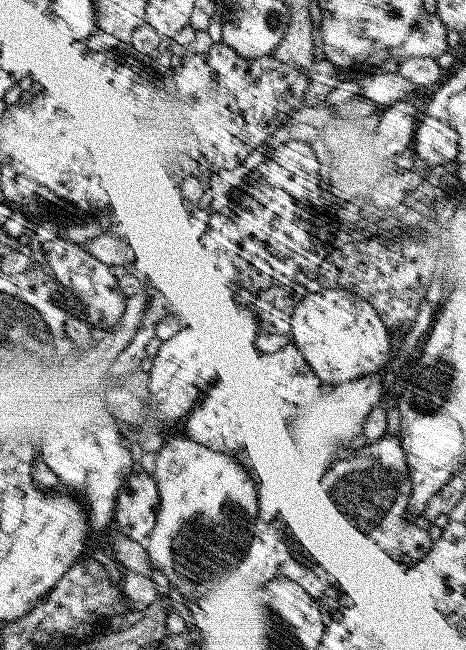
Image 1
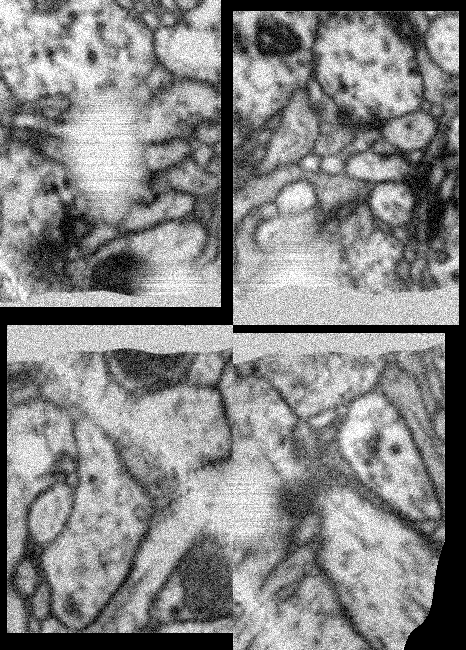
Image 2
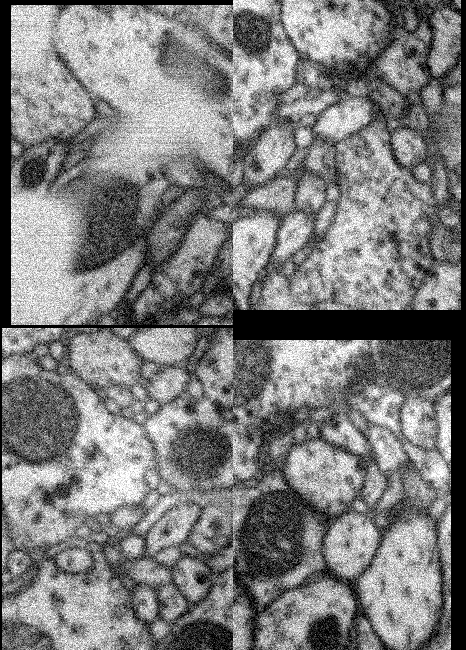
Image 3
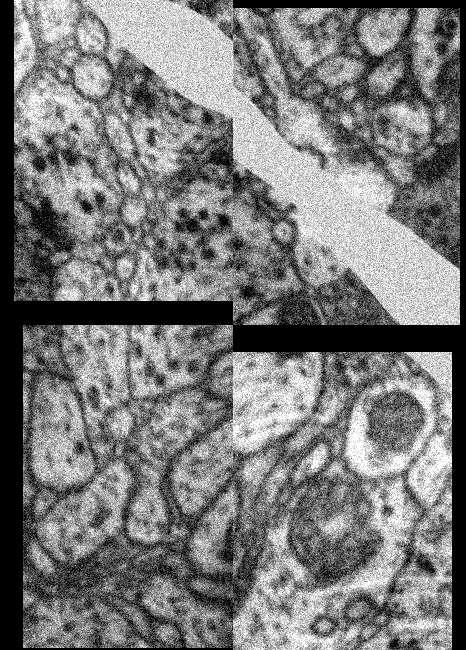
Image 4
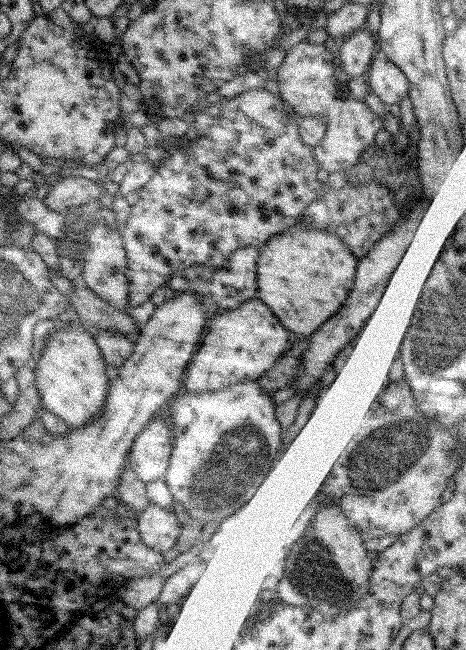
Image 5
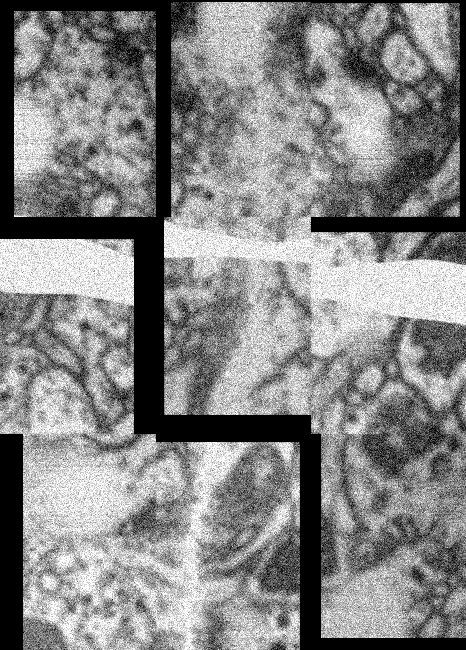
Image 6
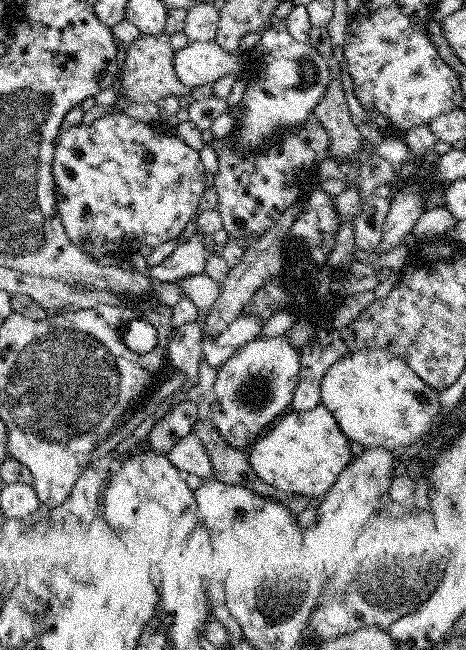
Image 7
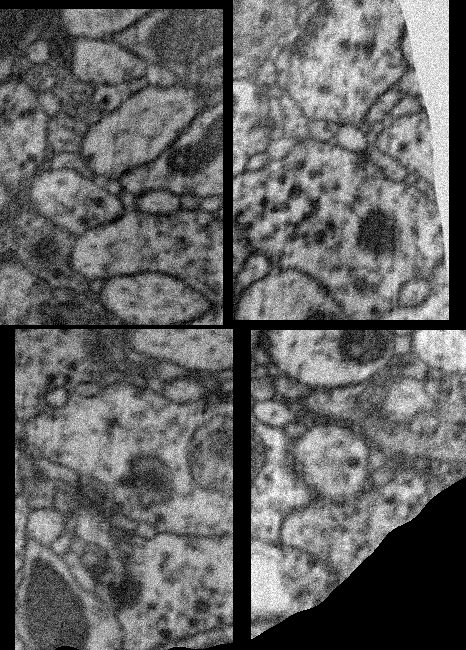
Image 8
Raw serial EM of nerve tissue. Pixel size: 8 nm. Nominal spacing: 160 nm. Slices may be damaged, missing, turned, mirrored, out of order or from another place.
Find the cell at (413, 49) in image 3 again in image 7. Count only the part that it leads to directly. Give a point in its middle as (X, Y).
(453, 127)

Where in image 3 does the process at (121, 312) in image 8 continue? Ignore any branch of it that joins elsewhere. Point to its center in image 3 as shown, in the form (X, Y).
(38, 97)

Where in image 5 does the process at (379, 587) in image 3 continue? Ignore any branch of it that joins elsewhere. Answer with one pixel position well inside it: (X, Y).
(223, 444)

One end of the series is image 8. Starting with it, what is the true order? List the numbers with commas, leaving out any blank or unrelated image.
8, 4, 6, 5, 1, 7, 2, 3

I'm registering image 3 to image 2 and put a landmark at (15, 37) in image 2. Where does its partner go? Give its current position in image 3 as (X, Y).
(28, 482)

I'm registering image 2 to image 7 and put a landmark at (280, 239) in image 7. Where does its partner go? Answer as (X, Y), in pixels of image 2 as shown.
(203, 155)

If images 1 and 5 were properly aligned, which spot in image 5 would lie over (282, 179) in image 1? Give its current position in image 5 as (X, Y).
(243, 132)

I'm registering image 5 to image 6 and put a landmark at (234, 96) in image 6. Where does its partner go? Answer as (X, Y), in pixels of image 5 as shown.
(200, 96)

